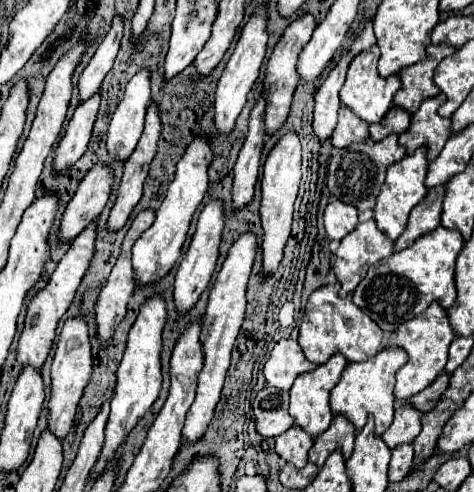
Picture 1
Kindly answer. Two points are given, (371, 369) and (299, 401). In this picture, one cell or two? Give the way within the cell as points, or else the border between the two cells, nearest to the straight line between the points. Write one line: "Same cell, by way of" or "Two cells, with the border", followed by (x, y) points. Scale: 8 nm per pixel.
Two cells, with the border (335, 415), (331, 411), (330, 394), (340, 381), (342, 372), (348, 362)

